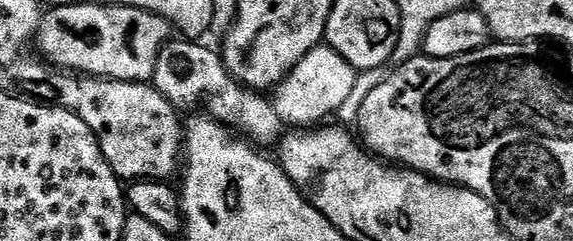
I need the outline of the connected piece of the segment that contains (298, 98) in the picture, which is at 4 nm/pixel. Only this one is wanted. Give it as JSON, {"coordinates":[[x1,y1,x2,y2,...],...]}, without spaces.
{"coordinates":[[320,43,313,51,309,51,309,55,305,55,305,59,297,63,297,67,293,67,293,71,284,81,275,86,274,107,284,126,318,126,338,114,341,103,345,103,345,99,349,99,349,94,353,92,356,76,355,68,345,63,345,59,337,55,337,51,333,51,326,43]]}

